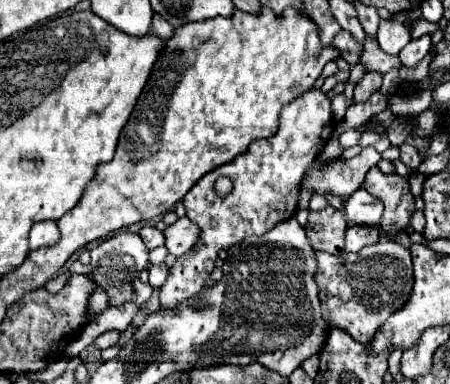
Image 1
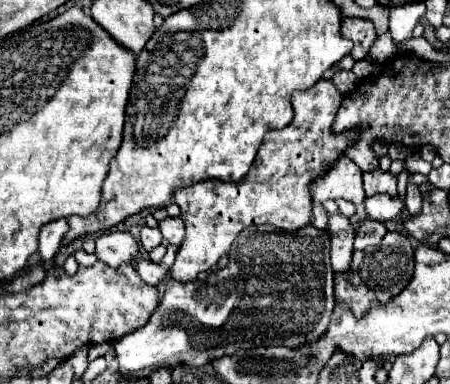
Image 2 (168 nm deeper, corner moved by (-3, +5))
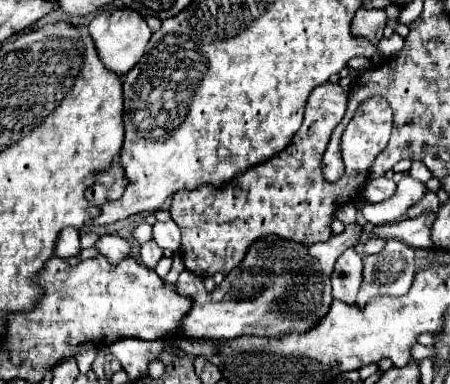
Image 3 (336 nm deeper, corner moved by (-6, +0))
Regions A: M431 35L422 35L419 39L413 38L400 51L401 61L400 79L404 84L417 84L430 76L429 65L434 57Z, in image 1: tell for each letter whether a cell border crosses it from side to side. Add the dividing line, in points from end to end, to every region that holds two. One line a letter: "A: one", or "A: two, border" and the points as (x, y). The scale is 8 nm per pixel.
A: two, border (431, 46), (415, 66), (401, 66)

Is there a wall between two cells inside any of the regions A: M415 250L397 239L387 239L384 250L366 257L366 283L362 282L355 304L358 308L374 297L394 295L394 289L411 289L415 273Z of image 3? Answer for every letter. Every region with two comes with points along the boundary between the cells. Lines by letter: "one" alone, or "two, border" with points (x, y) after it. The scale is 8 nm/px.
A: one

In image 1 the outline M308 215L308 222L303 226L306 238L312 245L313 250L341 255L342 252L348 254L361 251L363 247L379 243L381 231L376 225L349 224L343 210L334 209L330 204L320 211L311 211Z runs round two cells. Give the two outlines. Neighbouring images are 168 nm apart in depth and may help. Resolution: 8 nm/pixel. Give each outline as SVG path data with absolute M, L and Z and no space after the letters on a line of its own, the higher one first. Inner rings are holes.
M330 204L320 211L311 211L308 222L303 226L306 238L313 250L341 255L345 252L345 233L349 222L343 210Z
M349 224L345 233L345 252L352 254L379 243L380 233L376 225Z

